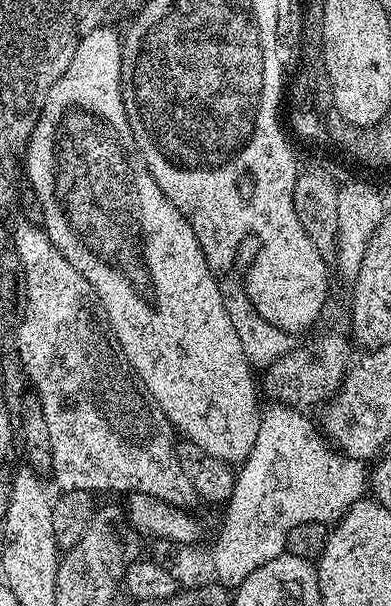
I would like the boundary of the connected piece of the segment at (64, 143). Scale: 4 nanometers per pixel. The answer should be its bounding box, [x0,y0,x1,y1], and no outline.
[24,24,262,464]

